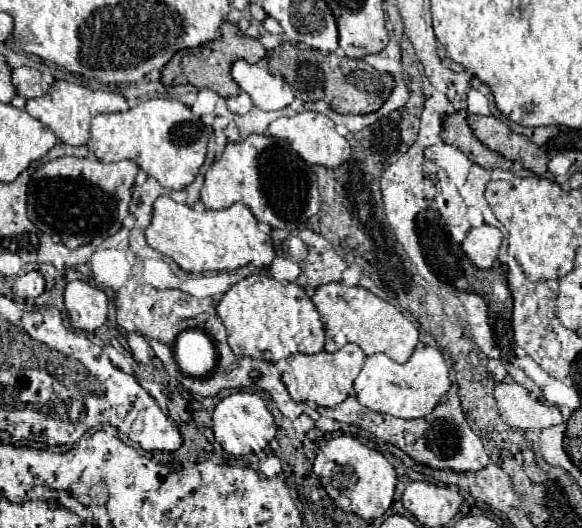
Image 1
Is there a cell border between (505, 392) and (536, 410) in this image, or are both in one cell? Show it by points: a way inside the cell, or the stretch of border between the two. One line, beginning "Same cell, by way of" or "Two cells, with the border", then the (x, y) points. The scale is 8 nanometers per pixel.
Same cell, by way of (519, 400)

